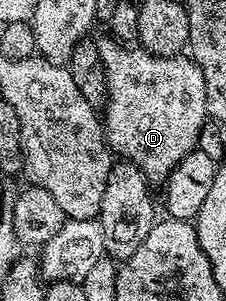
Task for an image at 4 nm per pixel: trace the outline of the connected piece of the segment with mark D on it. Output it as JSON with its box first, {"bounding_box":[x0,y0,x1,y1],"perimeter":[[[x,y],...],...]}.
{"bounding_box":[97,37,207,183],"perimeter":[[[113,37],[97,39],[100,71],[106,79],[104,137],[119,159],[130,162],[145,176],[147,183],[165,183],[166,178],[197,147],[202,127],[207,125],[204,76],[194,61],[186,56],[158,58],[141,48],[131,48]]]}

